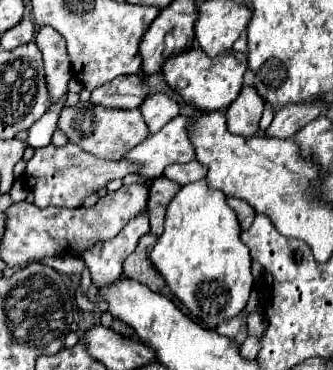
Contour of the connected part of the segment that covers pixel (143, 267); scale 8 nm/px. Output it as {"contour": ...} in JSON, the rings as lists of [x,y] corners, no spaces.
{"contour":[[[146,234],[140,238],[136,250],[124,262],[124,276],[146,284],[154,292],[160,292],[166,286],[166,282],[160,276],[160,272],[154,268],[154,264],[150,262],[150,256],[148,256],[150,248],[154,246],[154,240],[156,240],[154,234]]]}

